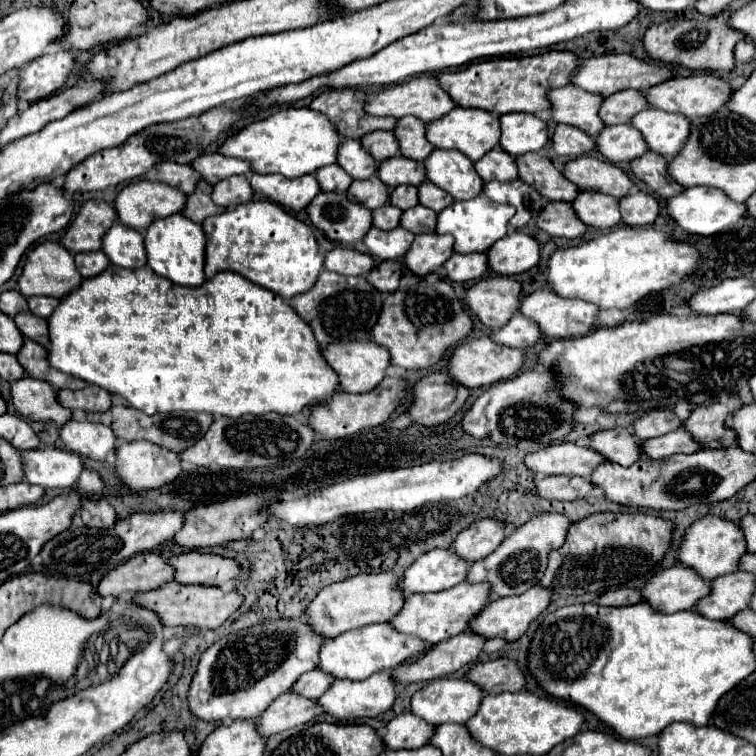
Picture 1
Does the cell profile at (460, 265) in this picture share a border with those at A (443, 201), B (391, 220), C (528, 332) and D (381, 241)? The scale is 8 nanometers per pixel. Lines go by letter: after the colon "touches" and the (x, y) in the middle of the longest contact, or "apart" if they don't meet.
A: apart
B: apart
C: apart
D: apart

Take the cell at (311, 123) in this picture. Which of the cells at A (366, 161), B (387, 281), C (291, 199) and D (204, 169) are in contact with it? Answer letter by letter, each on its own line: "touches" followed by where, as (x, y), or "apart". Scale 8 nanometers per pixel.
A: touches (336, 150)
B: apart
C: touches (282, 175)
D: touches (236, 158)

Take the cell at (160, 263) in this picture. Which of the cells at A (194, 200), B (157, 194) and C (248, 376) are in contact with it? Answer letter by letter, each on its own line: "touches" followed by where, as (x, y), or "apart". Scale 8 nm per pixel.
A: touches (189, 219)
B: touches (161, 217)
C: touches (171, 281)

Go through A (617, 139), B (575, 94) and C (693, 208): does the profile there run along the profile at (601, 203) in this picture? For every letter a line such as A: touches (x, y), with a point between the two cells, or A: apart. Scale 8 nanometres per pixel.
A: apart
B: apart
C: apart

